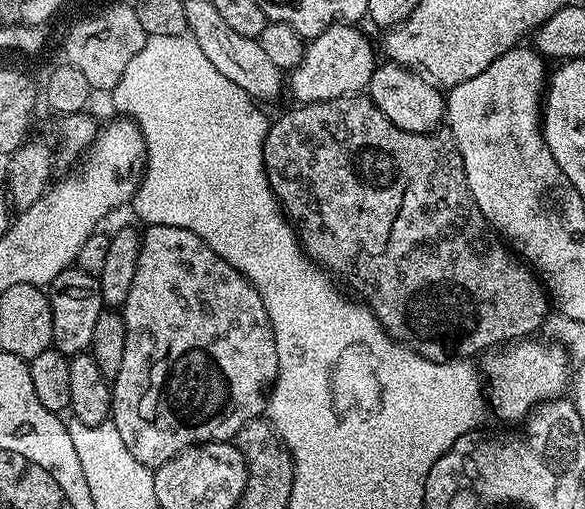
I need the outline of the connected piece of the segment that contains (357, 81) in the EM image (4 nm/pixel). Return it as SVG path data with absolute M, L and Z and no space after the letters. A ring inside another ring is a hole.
M335 24L323 34L309 39L300 64L288 74L288 94L298 104L336 100L349 94L363 93L370 85L376 65L376 46L358 31L354 24Z

